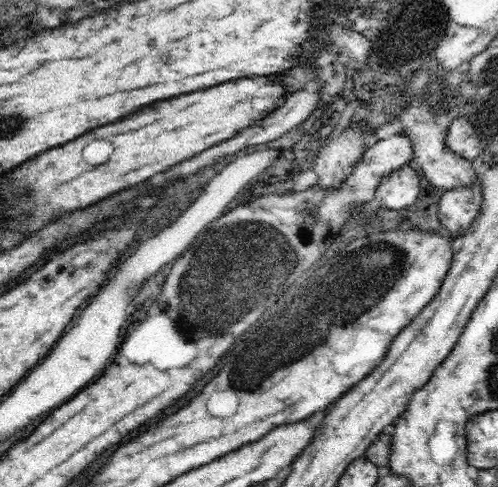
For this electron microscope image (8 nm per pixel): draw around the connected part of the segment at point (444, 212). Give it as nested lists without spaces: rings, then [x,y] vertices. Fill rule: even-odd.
[[[478,178],[472,186],[444,191],[439,201],[439,218],[452,238],[462,239],[470,224],[479,216],[482,201],[481,182]]]

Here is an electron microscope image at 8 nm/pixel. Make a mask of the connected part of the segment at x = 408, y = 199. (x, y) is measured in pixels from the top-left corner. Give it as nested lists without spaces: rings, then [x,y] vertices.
[[[410,164],[383,176],[375,190],[372,204],[376,208],[392,208],[392,210],[412,206],[420,190],[418,177]]]

